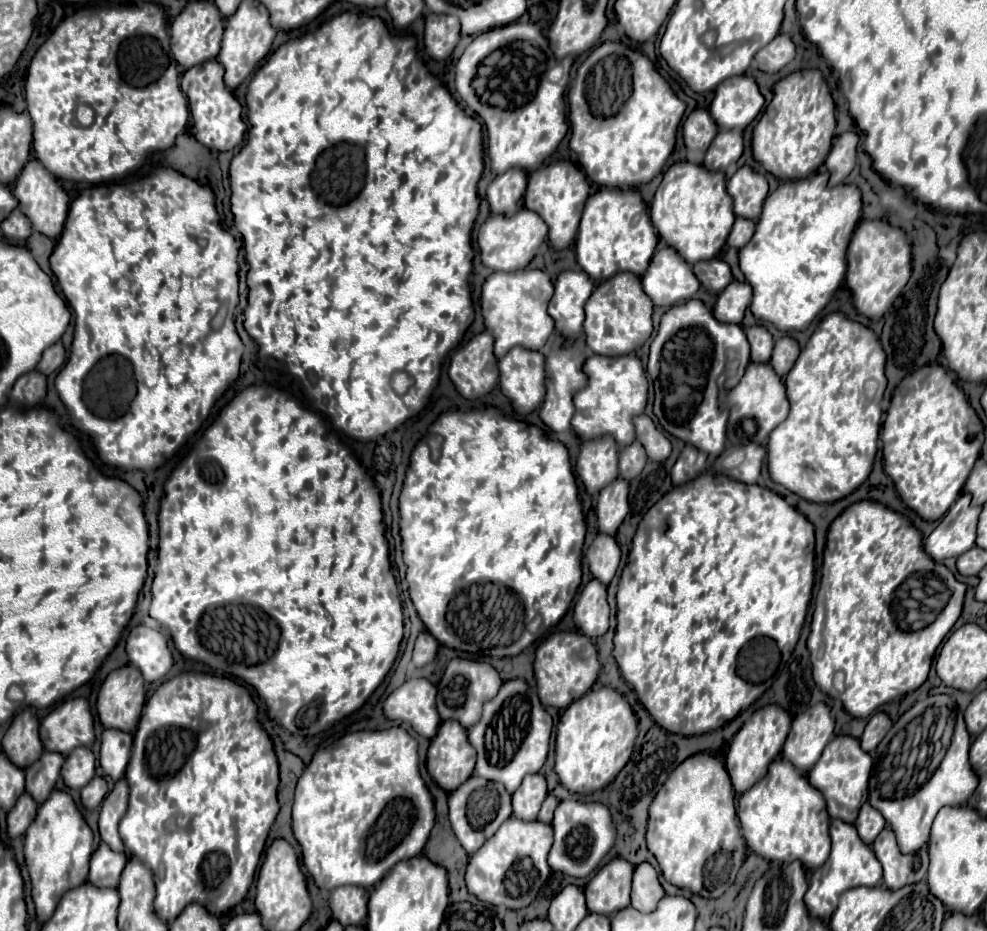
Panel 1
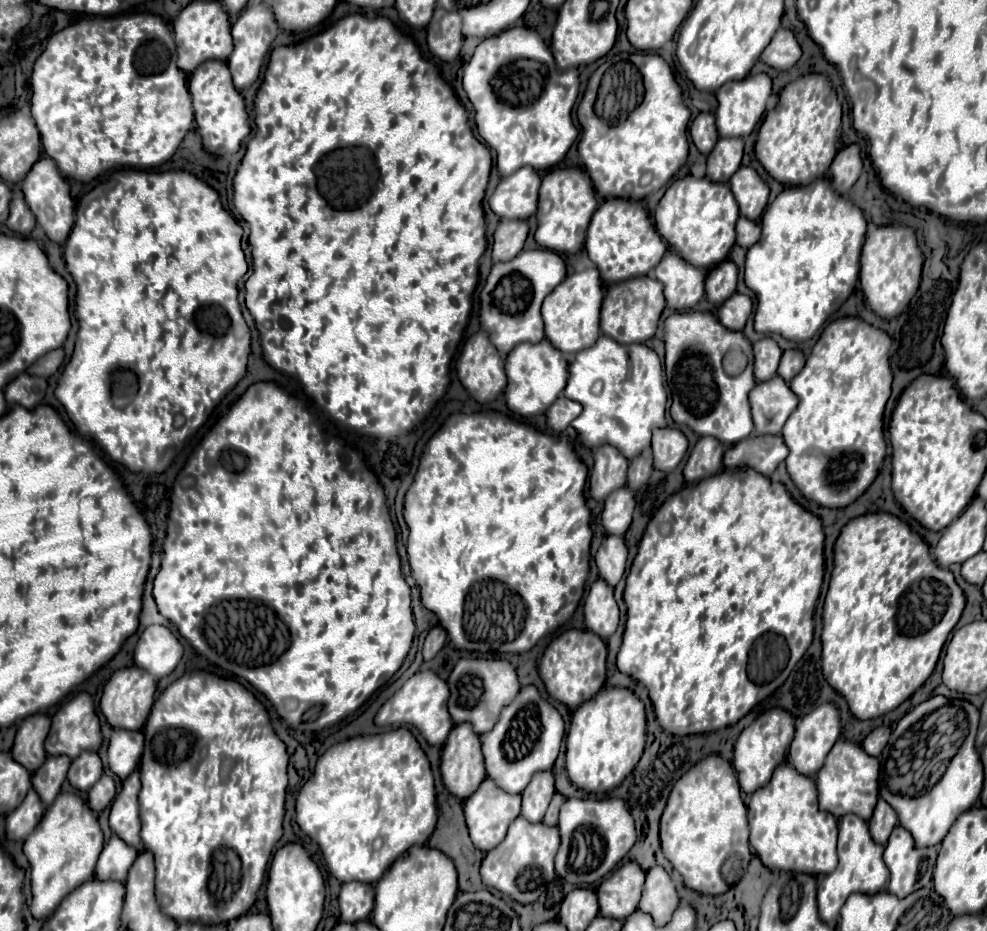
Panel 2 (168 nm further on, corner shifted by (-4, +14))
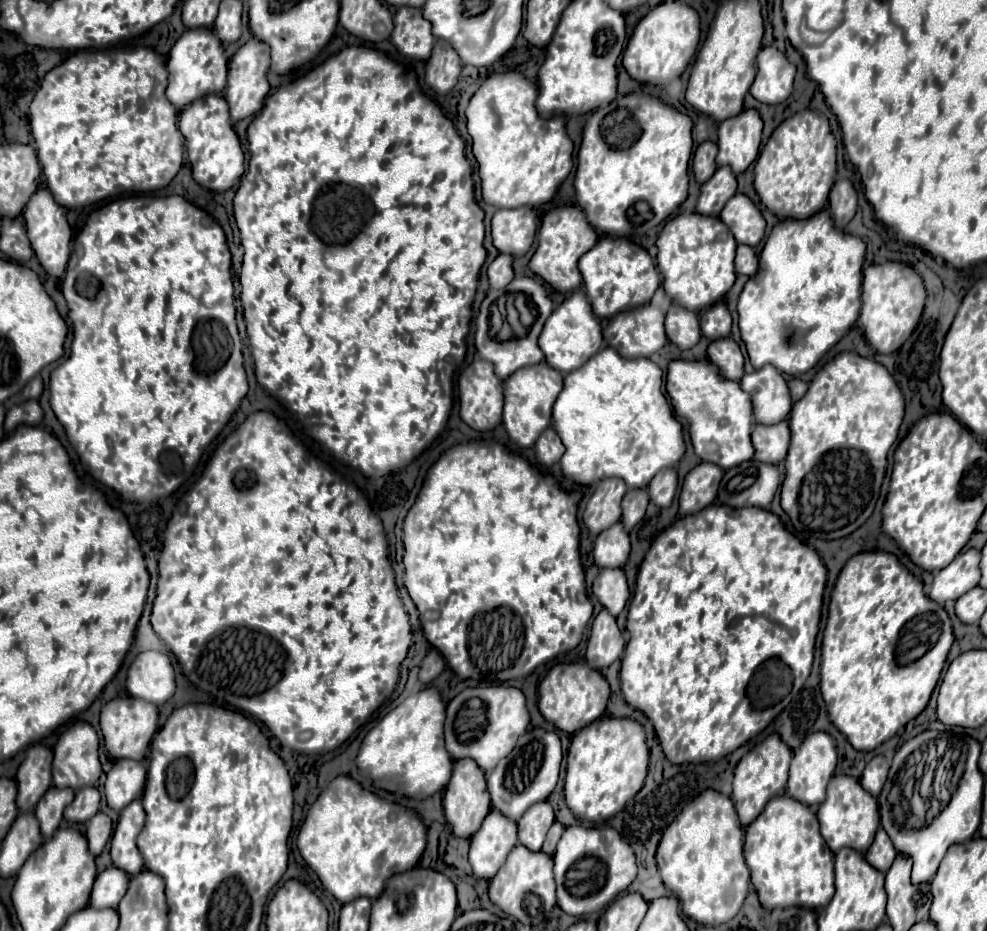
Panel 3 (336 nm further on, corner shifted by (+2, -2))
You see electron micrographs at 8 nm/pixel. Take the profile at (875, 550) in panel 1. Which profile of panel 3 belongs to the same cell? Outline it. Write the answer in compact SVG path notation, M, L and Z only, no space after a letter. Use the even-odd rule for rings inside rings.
M872 550L848 558L834 584L828 622L822 632L820 692L832 724L856 750L874 750L892 738L928 704L954 642L948 612L922 590L922 582L888 552Z

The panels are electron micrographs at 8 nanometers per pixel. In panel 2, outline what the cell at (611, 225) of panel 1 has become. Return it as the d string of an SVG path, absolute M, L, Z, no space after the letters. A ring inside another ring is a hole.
M606 200L590 220L586 234L586 252L596 264L604 284L624 282L628 278L646 276L660 264L666 244L652 226L648 212L636 200Z

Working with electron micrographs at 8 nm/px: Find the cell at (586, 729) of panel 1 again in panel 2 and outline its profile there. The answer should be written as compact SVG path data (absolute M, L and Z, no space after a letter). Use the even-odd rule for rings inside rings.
M602 688L592 700L574 710L566 738L566 770L570 782L590 794L606 794L624 782L624 776L638 764L646 744L646 710L644 704L626 688Z

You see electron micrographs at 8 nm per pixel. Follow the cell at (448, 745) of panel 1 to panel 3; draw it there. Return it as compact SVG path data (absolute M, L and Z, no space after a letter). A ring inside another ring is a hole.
M470 758L454 760L450 782L448 782L446 788L444 788L442 806L444 806L446 820L450 822L452 832L454 832L456 836L470 838L470 832L476 832L476 830L478 830L478 824L482 824L486 812L490 810L490 794L488 794L488 790L486 790L484 772L478 768L478 764L474 764L474 760L470 760Z

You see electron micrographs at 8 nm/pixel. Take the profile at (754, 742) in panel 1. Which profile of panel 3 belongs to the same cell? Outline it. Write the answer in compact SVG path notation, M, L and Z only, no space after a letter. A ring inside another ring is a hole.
M770 734L758 746L754 746L746 756L742 756L742 760L734 770L734 782L732 782L732 800L736 804L736 812L742 826L748 826L750 820L754 820L758 812L762 812L766 800L786 790L790 758L792 758L792 750L782 742L778 734Z

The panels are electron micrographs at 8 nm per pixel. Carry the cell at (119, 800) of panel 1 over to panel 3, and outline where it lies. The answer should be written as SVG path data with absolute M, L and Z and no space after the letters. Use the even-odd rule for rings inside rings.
M132 800L122 812L116 822L112 842L110 842L110 856L114 866L122 868L130 876L138 874L144 868L140 850L136 846L136 838L144 826L146 812L140 800Z

